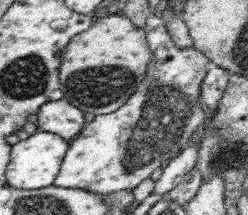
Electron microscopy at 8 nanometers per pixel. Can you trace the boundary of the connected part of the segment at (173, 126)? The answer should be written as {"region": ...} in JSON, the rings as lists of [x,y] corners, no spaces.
{"region":[[[164,22],[146,33],[153,57],[139,89],[129,97],[123,107],[110,114],[95,116],[70,141],[69,149],[62,159],[60,171],[53,186],[87,190],[96,194],[109,194],[121,189],[134,189],[147,179],[155,169],[165,165],[170,157],[190,144],[194,134],[208,119],[210,110],[202,103],[199,85],[203,75],[212,66],[207,56],[197,49],[181,50],[175,46]]]}

